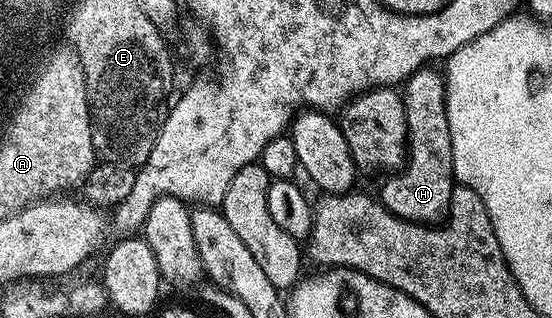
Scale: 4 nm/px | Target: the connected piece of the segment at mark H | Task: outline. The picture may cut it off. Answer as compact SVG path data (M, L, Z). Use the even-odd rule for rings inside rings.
M425 66L407 77L408 159L399 173L400 181L388 178L378 193L385 208L402 219L411 220L421 226L443 221L449 215L454 189L450 132L448 119L444 114L444 76L431 72L430 69L431 67Z

